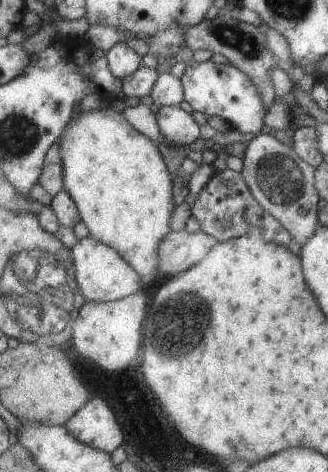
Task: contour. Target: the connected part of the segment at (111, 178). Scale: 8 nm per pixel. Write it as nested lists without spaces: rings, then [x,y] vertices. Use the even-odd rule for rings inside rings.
[[[104,102],[103,106],[91,111],[83,112],[81,109],[77,109],[73,113],[72,121],[66,124],[63,134],[61,135],[60,142],[60,155],[63,163],[63,182],[65,190],[70,194],[70,197],[74,200],[76,207],[78,208],[81,221],[86,224],[89,229],[90,236],[95,237],[98,241],[109,245],[112,249],[115,249],[130,265],[139,273],[141,280],[145,285],[145,290],[150,291],[152,285],[154,287],[161,281],[158,277],[160,272],[157,271],[157,249],[158,244],[162,241],[162,238],[171,230],[170,218],[172,212],[176,208],[173,202],[173,182],[168,172],[168,167],[162,158],[162,154],[158,150],[157,143],[152,141],[149,137],[146,137],[143,133],[140,133],[135,127],[132,127],[128,120],[123,116],[122,112],[114,111],[110,108],[110,105]]]

